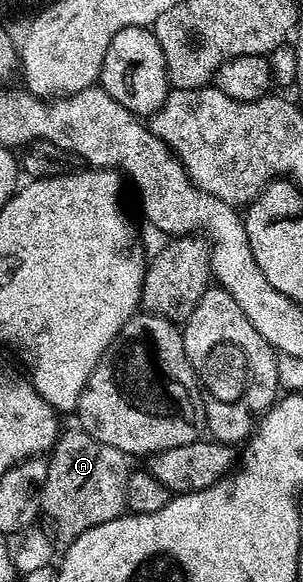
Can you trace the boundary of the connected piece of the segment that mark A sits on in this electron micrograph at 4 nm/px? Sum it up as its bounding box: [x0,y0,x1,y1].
[41,430,131,542]

